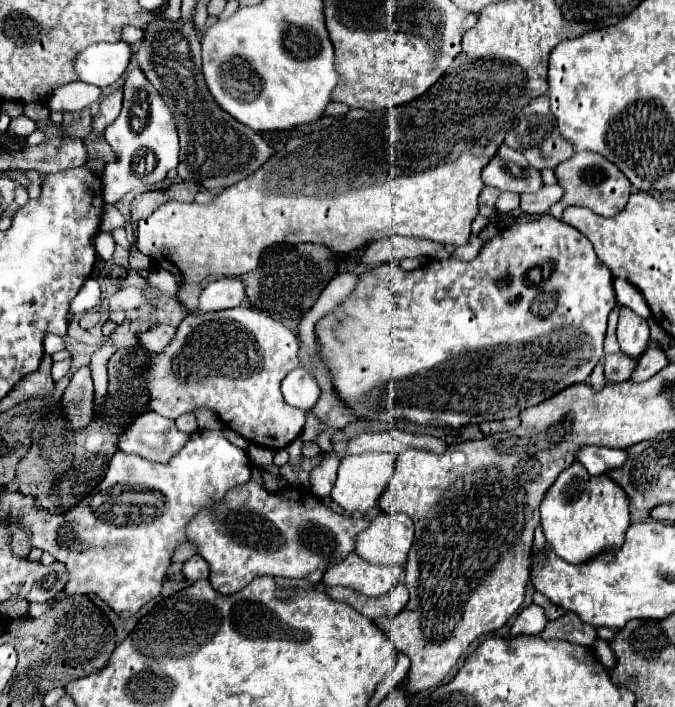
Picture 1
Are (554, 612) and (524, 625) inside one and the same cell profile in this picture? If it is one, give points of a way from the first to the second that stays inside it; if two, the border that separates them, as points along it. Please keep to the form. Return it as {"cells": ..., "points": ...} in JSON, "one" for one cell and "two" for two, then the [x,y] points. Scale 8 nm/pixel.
{"cells":"two","points":[[534,604],[539,605],[544,610],[545,616],[547,617],[547,622]]}

